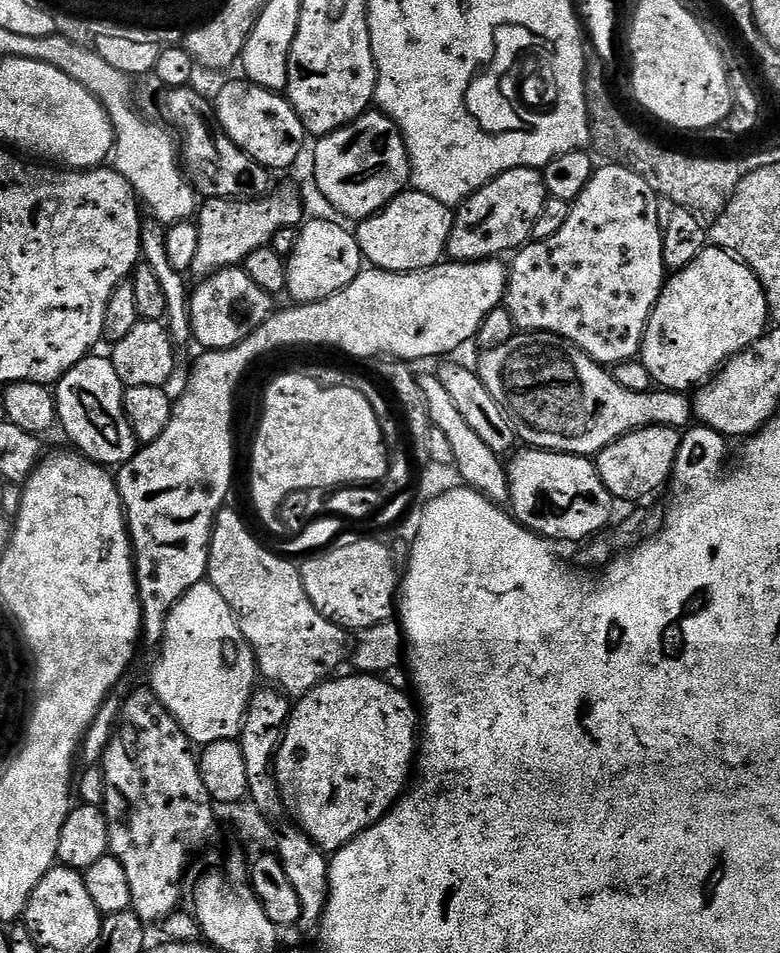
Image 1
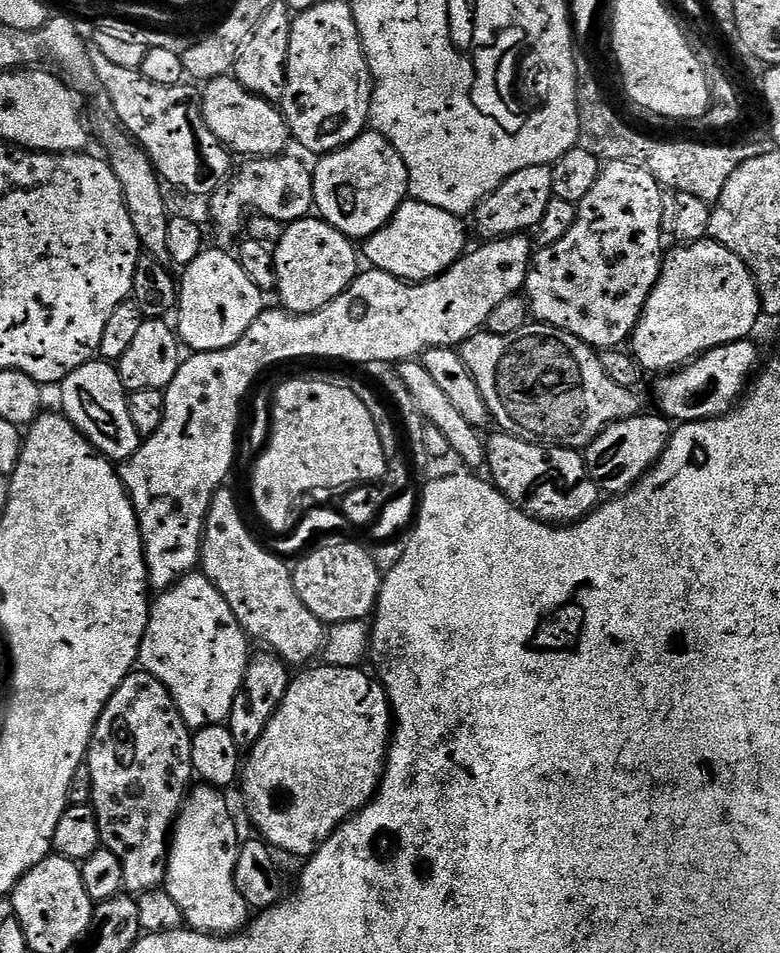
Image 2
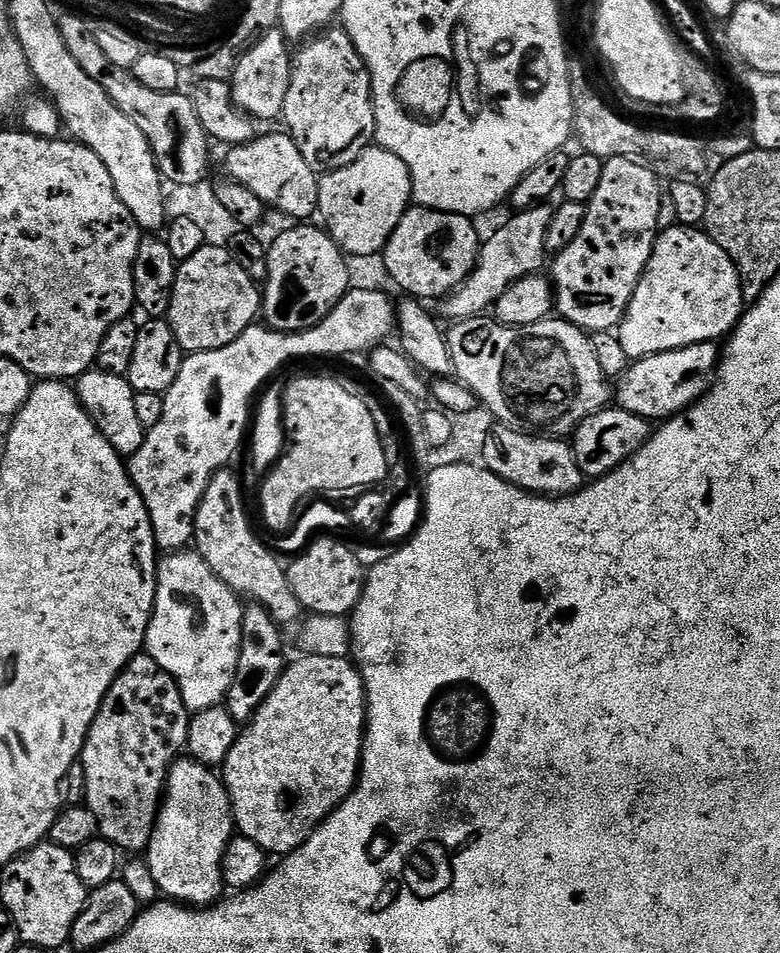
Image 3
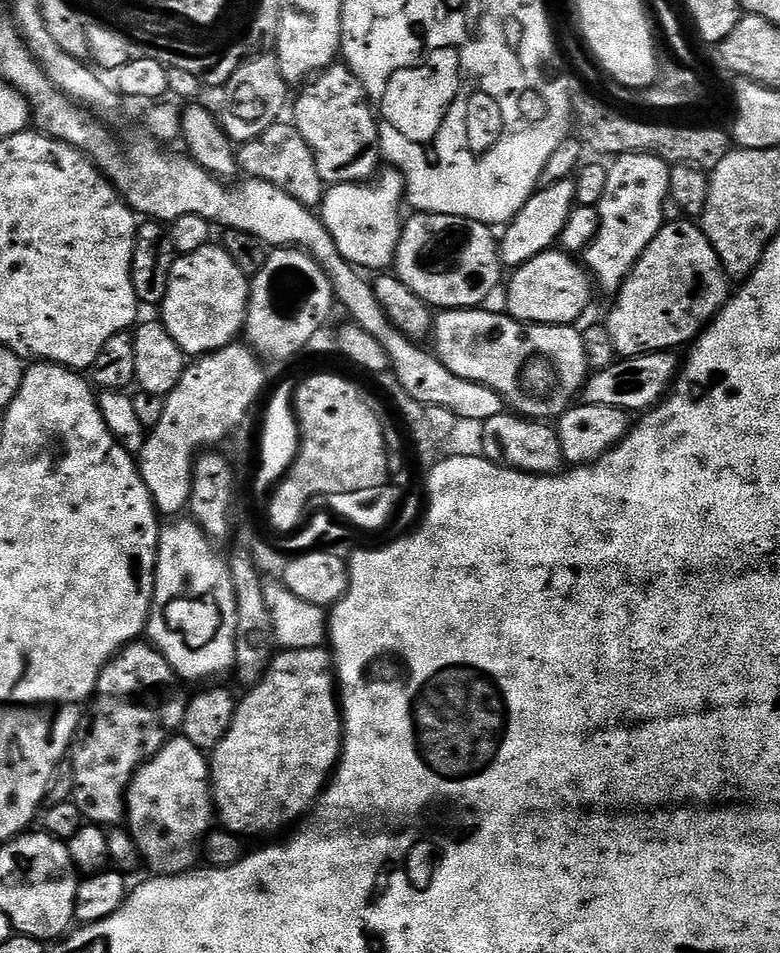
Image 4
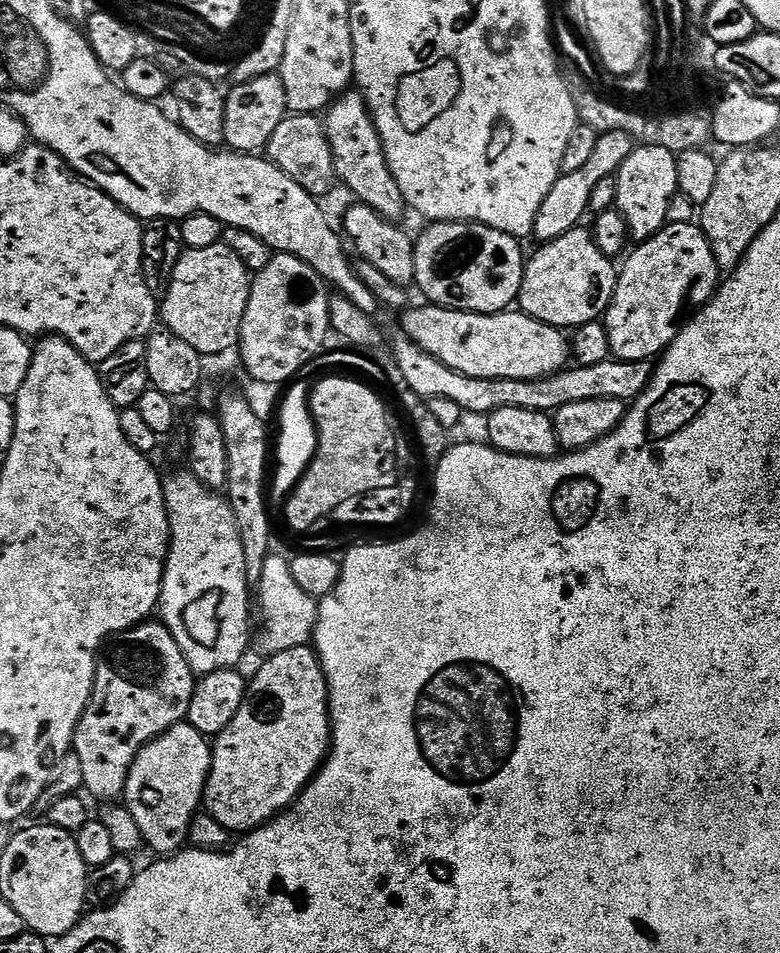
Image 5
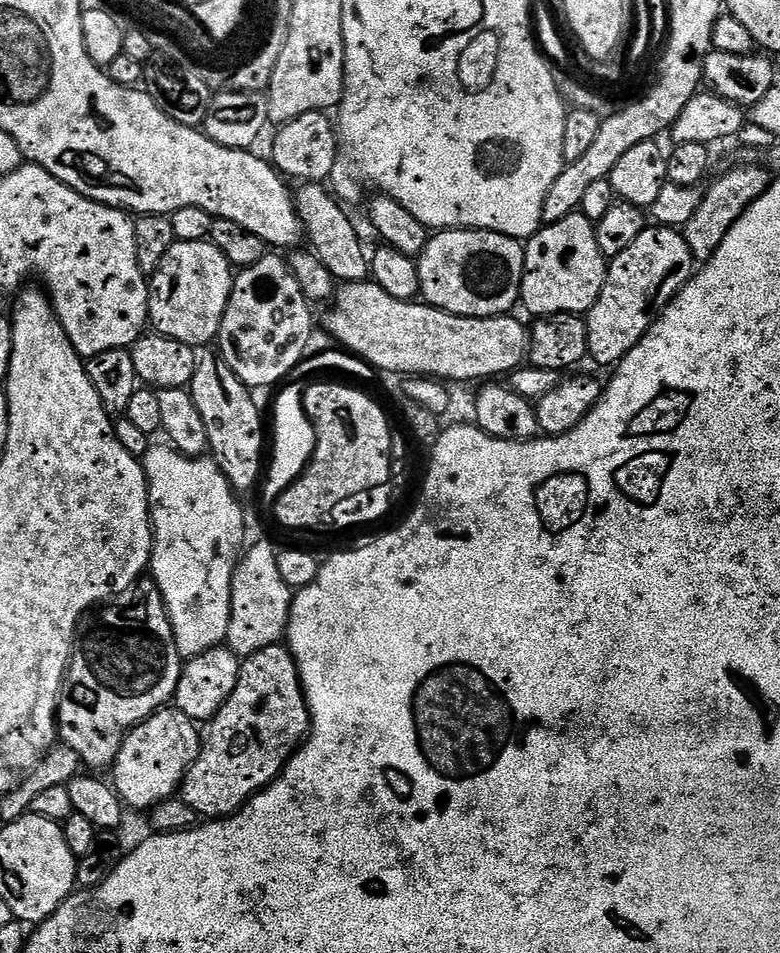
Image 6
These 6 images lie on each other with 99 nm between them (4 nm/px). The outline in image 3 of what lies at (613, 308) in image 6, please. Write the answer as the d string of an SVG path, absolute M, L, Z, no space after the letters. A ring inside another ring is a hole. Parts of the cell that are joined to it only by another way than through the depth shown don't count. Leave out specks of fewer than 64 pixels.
M677 226L674 228L661 231L656 238L656 244L652 247L652 257L646 266L646 270L642 274L642 278L638 282L638 290L634 290L634 298L630 300L630 306L626 310L624 320L621 322L618 335L622 342L622 350L626 350L629 361L641 360L650 354L662 354L666 350L678 350L686 346L694 346L702 342L720 342L725 339L732 331L736 329L736 324L746 311L746 301L744 299L744 284L740 280L738 270L734 266L734 262L730 258L730 254L726 254L726 250L722 250L722 246L718 246L718 242L714 242L708 237L707 232L696 226Z

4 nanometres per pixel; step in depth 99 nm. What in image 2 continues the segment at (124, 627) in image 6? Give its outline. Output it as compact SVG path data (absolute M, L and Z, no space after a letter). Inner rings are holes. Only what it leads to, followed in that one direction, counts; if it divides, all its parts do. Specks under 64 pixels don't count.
M133 670L126 677L98 718L86 757L93 778L90 803L98 818L101 845L118 854L124 867L124 886L129 893L151 892L168 879L172 829L194 784L193 735L193 729L182 718L168 687L154 678L154 674L143 670Z

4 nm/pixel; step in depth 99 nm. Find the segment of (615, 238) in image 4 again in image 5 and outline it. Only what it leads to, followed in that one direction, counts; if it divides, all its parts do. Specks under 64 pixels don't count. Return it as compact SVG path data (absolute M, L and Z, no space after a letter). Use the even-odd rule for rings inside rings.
M642 144L633 147L632 152L620 164L614 173L616 185L615 211L623 217L626 232L633 241L649 240L653 234L664 227L669 205L677 195L678 170L676 169L677 153L662 146Z

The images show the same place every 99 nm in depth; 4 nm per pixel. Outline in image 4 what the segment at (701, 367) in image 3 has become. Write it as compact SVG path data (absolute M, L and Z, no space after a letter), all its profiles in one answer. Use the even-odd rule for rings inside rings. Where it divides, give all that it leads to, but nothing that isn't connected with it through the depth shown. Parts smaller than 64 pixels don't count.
M671 351L644 352L641 356L625 356L610 366L593 371L584 381L582 400L586 404L614 406L629 414L640 414L665 399L678 375L678 360Z

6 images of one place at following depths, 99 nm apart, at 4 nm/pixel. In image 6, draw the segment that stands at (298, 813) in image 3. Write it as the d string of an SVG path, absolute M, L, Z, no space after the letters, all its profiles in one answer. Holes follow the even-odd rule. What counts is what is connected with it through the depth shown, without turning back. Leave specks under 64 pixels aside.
M280 644L258 650L258 654L247 657L241 663L240 677L230 698L220 707L216 717L207 721L202 732L200 753L189 766L184 782L178 789L179 799L194 809L200 818L222 820L226 816L233 816L248 799L283 772L284 765L307 737L309 727L308 703L304 701L304 688L300 685L296 659L287 647Z

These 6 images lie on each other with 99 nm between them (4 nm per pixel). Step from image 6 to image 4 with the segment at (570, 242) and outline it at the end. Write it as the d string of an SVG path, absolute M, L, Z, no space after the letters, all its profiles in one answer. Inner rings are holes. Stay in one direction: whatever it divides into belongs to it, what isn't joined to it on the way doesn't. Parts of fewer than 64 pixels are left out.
M549 250L530 258L530 262L520 265L511 273L512 281L508 284L507 315L518 321L530 324L566 324L575 325L576 319L592 304L594 281L587 268L575 255L559 250Z

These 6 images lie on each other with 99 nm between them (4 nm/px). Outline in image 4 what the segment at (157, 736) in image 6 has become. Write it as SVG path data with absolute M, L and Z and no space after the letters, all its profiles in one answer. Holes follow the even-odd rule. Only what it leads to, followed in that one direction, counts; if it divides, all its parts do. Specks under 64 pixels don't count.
M183 734L173 735L137 770L126 797L126 828L153 873L177 876L197 867L202 845L214 828L212 778L209 757Z

